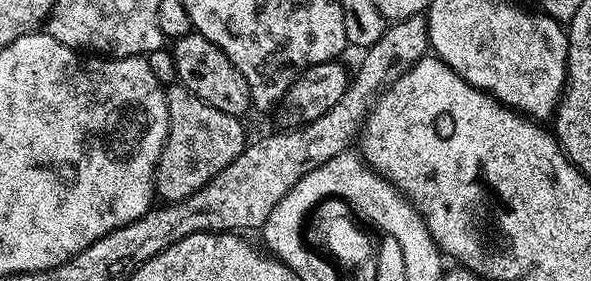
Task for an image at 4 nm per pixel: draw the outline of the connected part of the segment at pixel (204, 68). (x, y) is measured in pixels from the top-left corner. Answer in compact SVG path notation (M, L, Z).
M186 32L176 39L178 41L171 45L171 52L180 85L191 91L191 95L203 99L203 103L215 107L215 111L227 111L227 115L244 118L245 112L250 112L251 102L247 79L243 79L239 67L235 67L235 63L231 63L215 43L211 43L211 39L199 32Z

